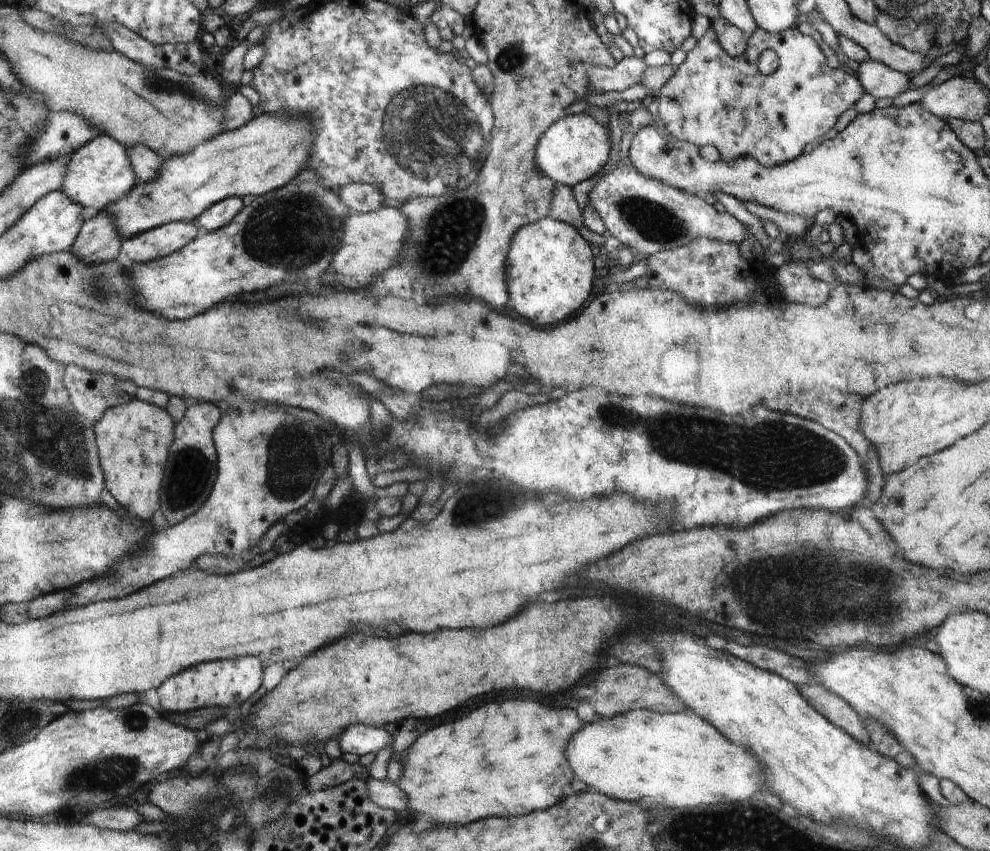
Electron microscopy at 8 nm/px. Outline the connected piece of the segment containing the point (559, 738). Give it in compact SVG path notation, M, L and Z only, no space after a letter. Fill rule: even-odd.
M506 700L506 702L490 702L476 710L472 710L466 718L440 724L426 734L422 734L410 750L404 750L400 778L396 781L408 795L407 808L416 812L426 812L438 824L456 824L464 826L468 822L476 822L490 816L522 816L532 810L546 810L556 800L562 800L564 788L572 782L574 772L566 760L568 740L584 726L578 718L576 710L566 708L550 708L538 702L524 700Z

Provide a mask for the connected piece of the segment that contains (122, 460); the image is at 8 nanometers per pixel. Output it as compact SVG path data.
M132 400L126 406L110 408L96 425L108 490L140 520L151 522L160 510L160 490L170 458L170 446L176 440L176 422L158 406L142 400Z

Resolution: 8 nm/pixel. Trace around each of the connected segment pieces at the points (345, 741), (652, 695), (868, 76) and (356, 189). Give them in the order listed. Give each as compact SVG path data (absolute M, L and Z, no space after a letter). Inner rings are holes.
M362 724L348 728L348 732L344 732L344 736L338 738L342 755L346 753L356 754L356 756L376 755L390 744L392 744L392 734L388 730L368 728Z
M616 664L616 666L608 666L604 668L596 682L594 682L594 696L588 700L596 712L596 716L604 716L604 718L612 718L616 714L624 714L630 712L634 708L638 710L652 710L652 712L684 712L686 706L682 704L682 700L678 700L662 682L656 674L642 670L638 666L630 666L630 664Z
M866 60L858 66L858 74L866 93L877 98L896 98L910 90L912 75L896 72L879 60Z
M352 183L338 188L343 203L352 209L353 213L369 213L384 208L384 194L376 186L362 183Z

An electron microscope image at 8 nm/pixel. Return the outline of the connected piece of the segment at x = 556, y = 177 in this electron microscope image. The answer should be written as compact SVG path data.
M586 113L566 115L552 124L539 140L536 161L539 168L559 185L573 187L600 173L611 151L610 130L594 116Z

